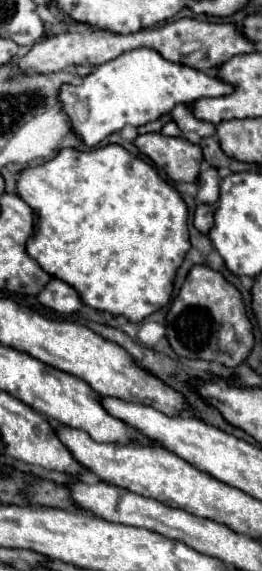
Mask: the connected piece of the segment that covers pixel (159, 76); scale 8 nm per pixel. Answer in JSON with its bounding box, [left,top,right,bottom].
[60,49,234,147]

